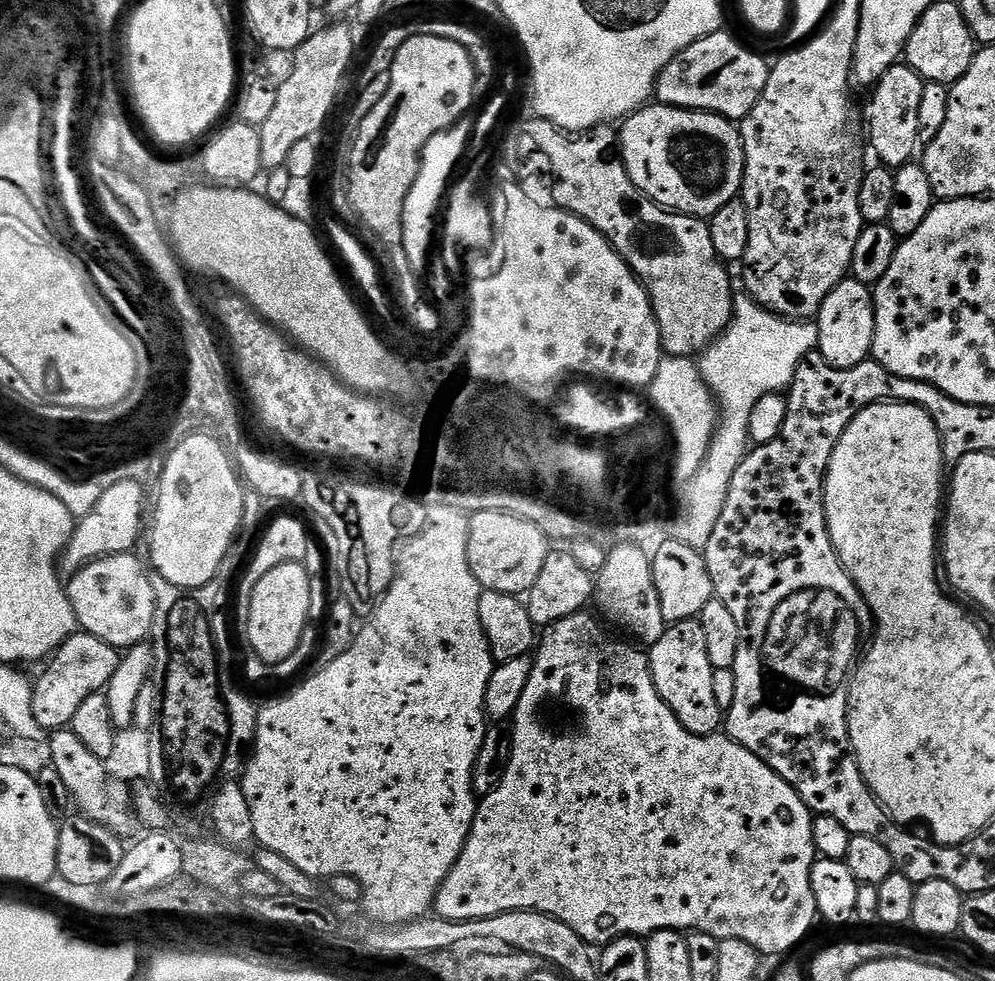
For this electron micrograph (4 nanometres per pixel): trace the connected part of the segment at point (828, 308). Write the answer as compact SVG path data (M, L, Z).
M845 278L841 284L834 286L834 290L830 290L826 302L822 302L815 325L818 330L818 351L826 363L835 368L858 366L872 354L876 325L873 289L857 280Z

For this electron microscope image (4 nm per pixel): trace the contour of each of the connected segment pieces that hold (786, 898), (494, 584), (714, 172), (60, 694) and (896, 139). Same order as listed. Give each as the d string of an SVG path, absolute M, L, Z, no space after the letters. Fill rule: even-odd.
M587 611L576 612L551 625L545 636L543 633L534 652L530 682L526 682L522 702L518 702L516 715L510 720L510 766L506 766L506 774L502 774L502 782L498 782L495 790L477 803L462 854L458 862L454 862L450 874L446 874L436 895L435 915L444 920L466 922L526 910L566 922L566 926L570 926L570 930L574 930L574 934L581 936L589 946L603 946L622 936L647 938L663 928L671 928L705 932L719 941L741 940L754 946L765 957L783 957L788 954L783 952L790 951L795 944L807 938L812 923L818 920L814 890L810 886L812 866L818 859L812 833L813 812L783 778L762 762L762 758L746 750L731 736L695 736L686 731L658 694L647 655L643 651L640 653L639 647L631 648L628 644L611 640L600 629L599 622L588 615Z
M476 510L468 521L468 561L474 578L481 589L519 597L534 586L542 562L546 562L550 541L534 526L534 522L522 522L514 514L498 510Z
M652 102L643 108L637 108L623 121L622 127L618 132L618 155L624 162L626 174L630 182L638 186L640 192L660 207L668 209L669 212L680 212L683 216L711 218L718 210L722 210L722 206L726 206L726 202L737 199L741 195L744 186L744 143L740 137L739 127L733 121L727 120L725 116L715 116L712 112L693 112L690 108L671 108L669 104Z
M77 630L66 638L43 665L44 673L38 678L36 676L33 683L33 715L39 726L45 730L69 727L78 706L82 706L82 702L86 702L86 698L95 692L107 689L121 657L121 653L112 645L102 642L102 638L94 638L89 632Z
M898 62L871 89L872 101L868 104L868 124L866 120L866 140L876 151L881 165L893 170L904 164L913 163L912 156L918 152L920 131L918 130L918 109L922 103L923 80L907 63ZM872 143L872 144L871 144Z

